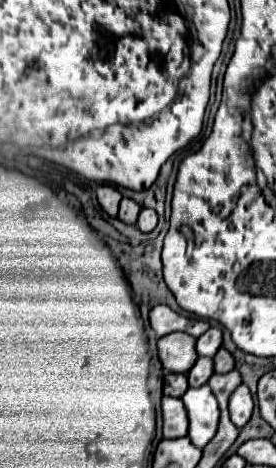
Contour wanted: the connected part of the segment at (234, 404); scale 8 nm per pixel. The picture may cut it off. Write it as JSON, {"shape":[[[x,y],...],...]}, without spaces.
{"shape":[[[241,383],[229,397],[229,415],[231,415],[231,421],[235,423],[235,427],[243,427],[249,417],[253,413],[253,399],[251,399],[251,393],[249,389]]]}

